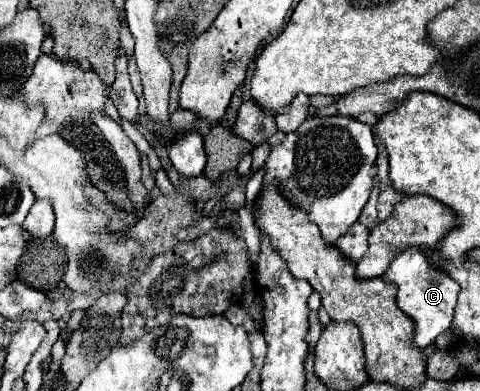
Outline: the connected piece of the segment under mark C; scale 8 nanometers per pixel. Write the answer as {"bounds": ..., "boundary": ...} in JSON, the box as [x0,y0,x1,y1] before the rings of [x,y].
{"bounds":[383,247,461,349],"boundary":[[[407,247],[399,251],[391,259],[391,265],[383,273],[383,279],[397,285],[397,307],[415,321],[415,339],[413,339],[415,347],[421,349],[429,347],[437,335],[451,327],[461,287],[445,271],[431,265],[431,261],[417,247]]]}

